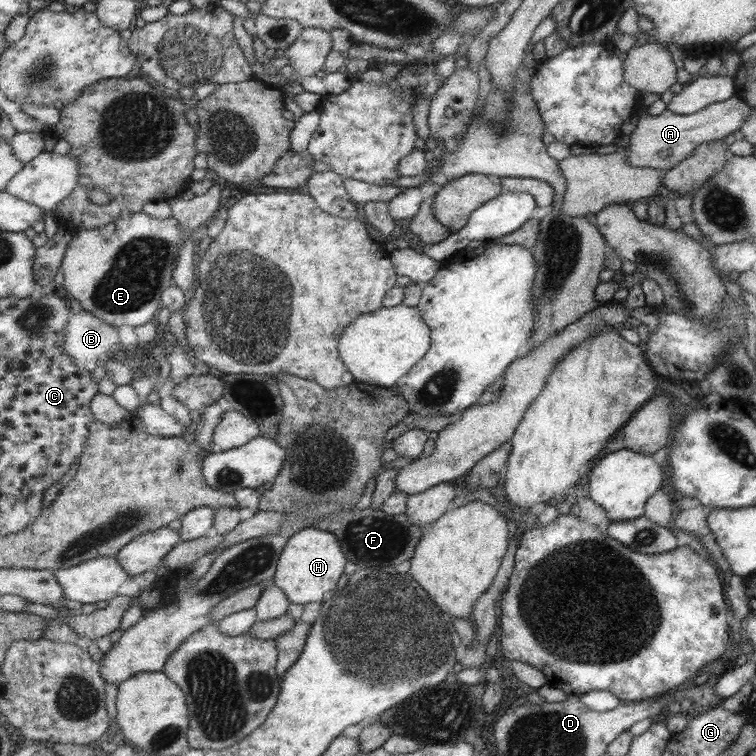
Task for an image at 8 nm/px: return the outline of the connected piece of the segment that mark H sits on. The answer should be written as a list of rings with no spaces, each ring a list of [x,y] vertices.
[[[309,526],[296,532],[289,539],[284,551],[281,552],[277,573],[271,582],[282,590],[292,604],[320,602],[323,601],[326,592],[336,590],[340,576],[344,574],[344,564],[348,562],[346,558],[335,533]]]

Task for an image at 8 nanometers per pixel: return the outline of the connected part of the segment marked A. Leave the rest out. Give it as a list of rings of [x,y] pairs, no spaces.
[[[733,96],[729,100],[714,102],[703,110],[687,115],[674,114],[670,110],[656,116],[642,113],[637,128],[630,134],[628,140],[630,145],[620,149],[626,150],[628,164],[642,168],[663,169],[666,172],[692,154],[700,144],[723,140],[740,129],[745,121],[749,120],[752,111],[754,109],[750,105]]]

